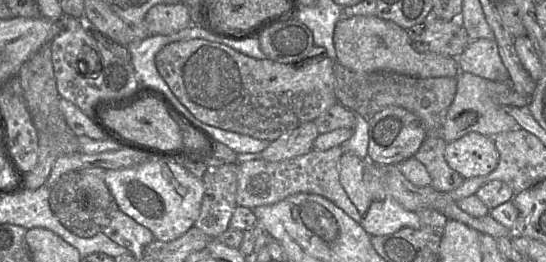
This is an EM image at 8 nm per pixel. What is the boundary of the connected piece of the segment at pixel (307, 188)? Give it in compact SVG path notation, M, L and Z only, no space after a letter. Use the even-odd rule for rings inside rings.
M336 146L326 151L312 149L304 155L277 162L261 158L238 161L236 203L238 206L254 209L262 205L275 204L293 194L311 193L327 198L360 223L358 209L349 199L339 180L339 161L342 154L342 147Z

